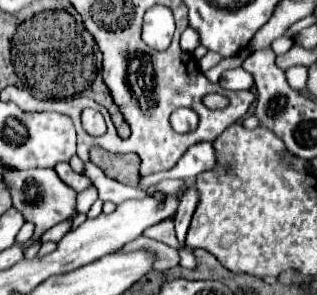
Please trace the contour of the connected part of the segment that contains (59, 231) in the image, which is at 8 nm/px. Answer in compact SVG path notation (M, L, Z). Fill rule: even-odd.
M65 219L65 221L57 223L55 227L51 227L49 231L45 231L45 233L43 233L43 237L41 237L41 243L48 241L58 243L59 239L61 239L69 229L71 229L71 219Z

